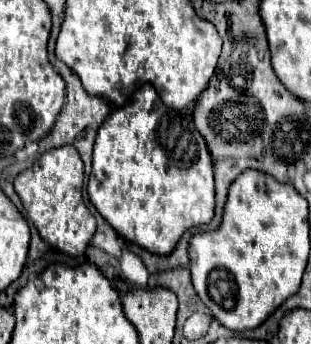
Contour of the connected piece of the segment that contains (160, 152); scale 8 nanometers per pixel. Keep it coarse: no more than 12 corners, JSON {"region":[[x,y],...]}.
{"region":[[142,85],[98,129],[88,195],[156,255],[210,223],[192,115]]}

